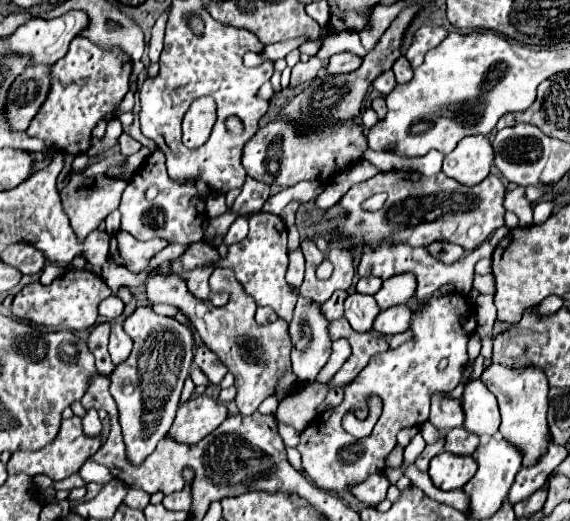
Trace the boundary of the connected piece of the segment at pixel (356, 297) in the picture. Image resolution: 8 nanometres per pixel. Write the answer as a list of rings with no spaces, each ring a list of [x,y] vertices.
[[[354,292],[344,302],[344,318],[350,322],[350,326],[356,332],[368,332],[368,328],[372,328],[372,322],[378,312],[380,312],[380,308],[378,308],[374,296]]]

